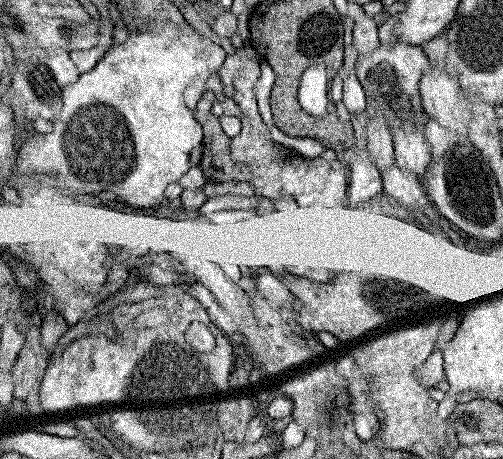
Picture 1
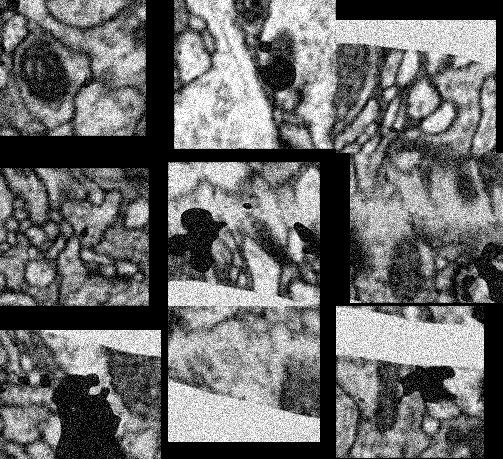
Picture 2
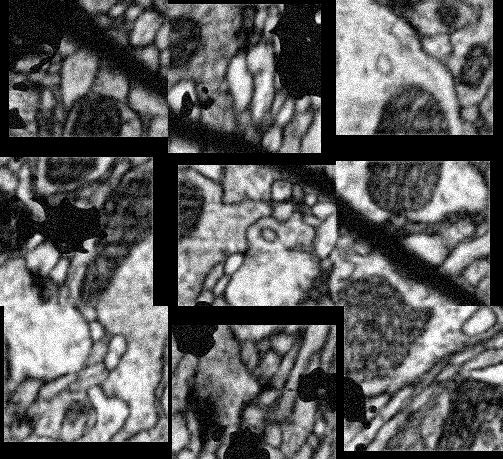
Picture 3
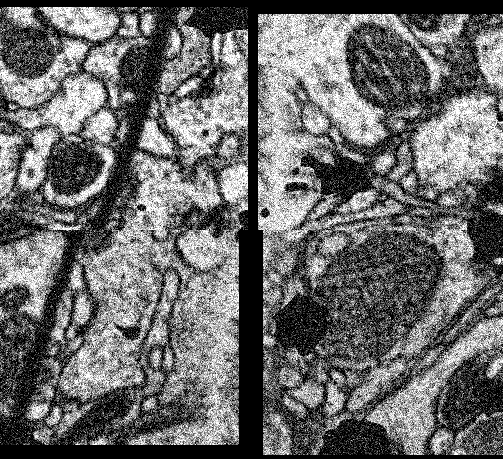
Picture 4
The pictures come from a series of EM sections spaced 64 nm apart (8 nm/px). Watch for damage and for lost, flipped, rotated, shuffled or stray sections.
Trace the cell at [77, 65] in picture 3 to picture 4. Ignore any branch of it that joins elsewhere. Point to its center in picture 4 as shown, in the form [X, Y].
[33, 161]

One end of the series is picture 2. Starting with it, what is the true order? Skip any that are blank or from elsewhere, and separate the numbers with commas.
2, 4, 1, 3

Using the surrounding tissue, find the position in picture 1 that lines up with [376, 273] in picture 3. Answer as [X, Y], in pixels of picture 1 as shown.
[163, 341]

